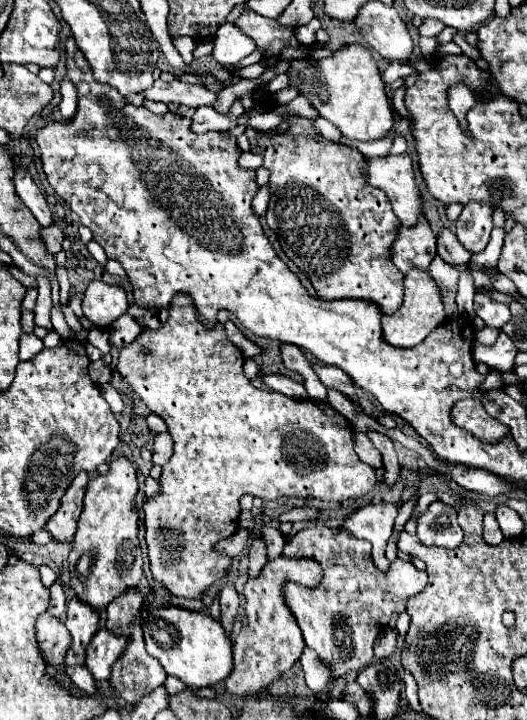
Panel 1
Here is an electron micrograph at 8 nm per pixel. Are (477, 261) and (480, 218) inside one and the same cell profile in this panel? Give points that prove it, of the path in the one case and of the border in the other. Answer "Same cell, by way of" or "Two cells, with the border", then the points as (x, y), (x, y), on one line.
Two cells, with the border (472, 256), (475, 256), (477, 253), (482, 253), (486, 249), (486, 246), (489, 244), (489, 239), (494, 227)

